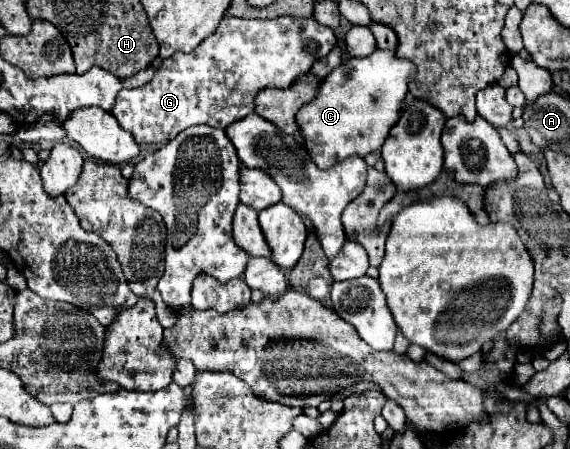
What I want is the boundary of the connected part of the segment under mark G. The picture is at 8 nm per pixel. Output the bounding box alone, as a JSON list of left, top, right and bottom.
[112,17,336,143]

